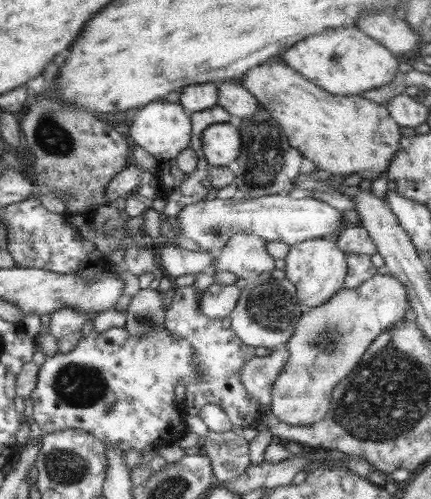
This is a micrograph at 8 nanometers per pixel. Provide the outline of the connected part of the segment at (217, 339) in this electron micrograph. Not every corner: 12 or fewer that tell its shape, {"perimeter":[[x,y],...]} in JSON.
{"perimeter":[[193,285],[169,295],[166,326],[195,346],[201,381],[185,385],[189,416],[219,405],[257,425],[261,403],[242,371],[257,355]]}

